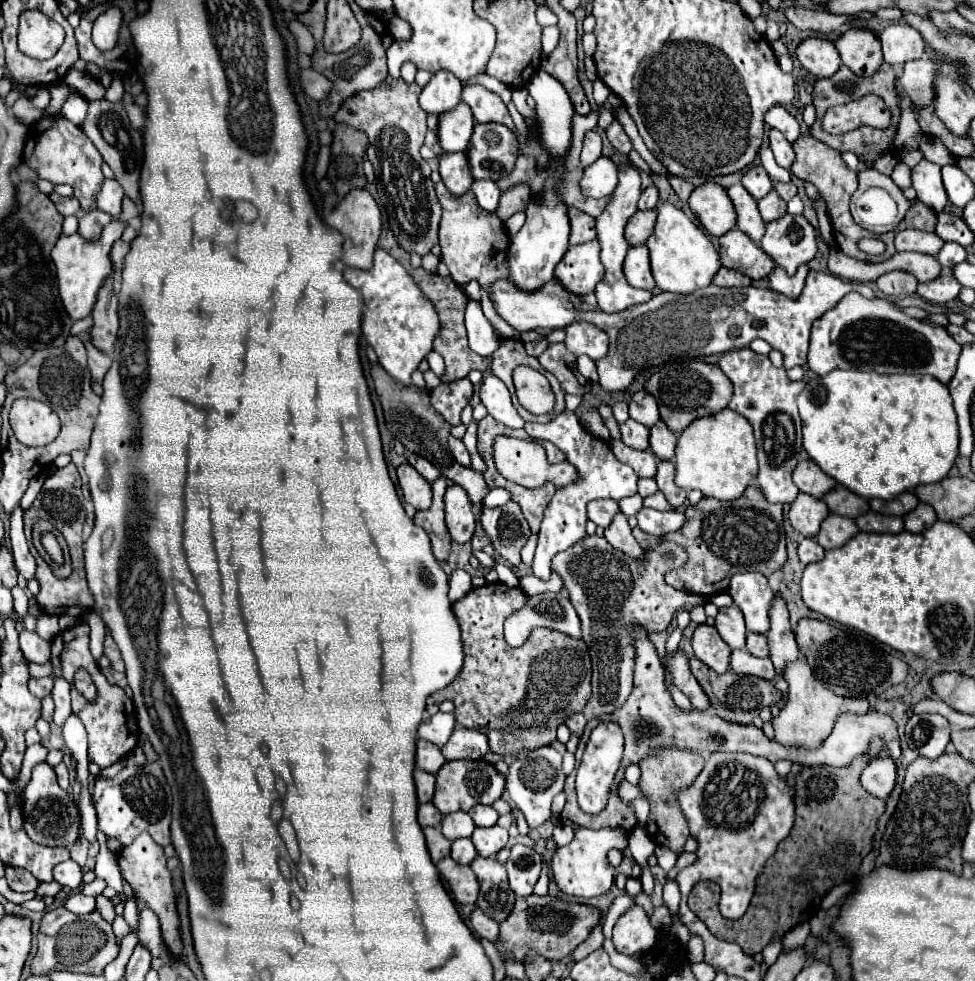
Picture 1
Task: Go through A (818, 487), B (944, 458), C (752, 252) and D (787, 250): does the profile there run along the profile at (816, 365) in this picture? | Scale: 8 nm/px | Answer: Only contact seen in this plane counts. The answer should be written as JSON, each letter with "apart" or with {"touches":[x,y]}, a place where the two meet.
{"A":"apart","B":{"touches":[886,373]},"C":"apart","D":"apart"}

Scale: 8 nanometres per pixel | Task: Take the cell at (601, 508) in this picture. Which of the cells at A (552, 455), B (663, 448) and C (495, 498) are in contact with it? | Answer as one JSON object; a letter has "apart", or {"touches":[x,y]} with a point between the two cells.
{"A":"apart","B":"apart","C":"apart"}

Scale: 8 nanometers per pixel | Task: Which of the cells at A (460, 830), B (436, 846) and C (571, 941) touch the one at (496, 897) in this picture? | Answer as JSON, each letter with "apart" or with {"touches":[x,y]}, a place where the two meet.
{"A":"apart","B":"apart","C":{"touches":[510,913]}}

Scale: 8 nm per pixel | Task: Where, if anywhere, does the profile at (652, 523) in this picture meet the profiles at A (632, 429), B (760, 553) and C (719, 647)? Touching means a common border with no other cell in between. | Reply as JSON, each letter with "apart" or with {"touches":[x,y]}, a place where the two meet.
{"A":"apart","B":{"touches":[666,533]},"C":"apart"}

